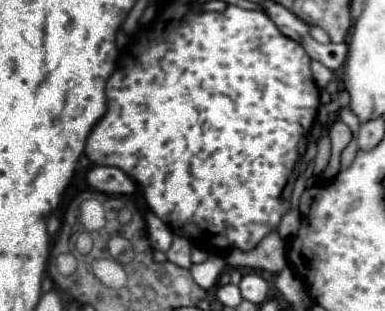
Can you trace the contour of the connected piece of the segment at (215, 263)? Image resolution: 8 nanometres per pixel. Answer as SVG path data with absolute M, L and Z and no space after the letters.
M209 252L209 258L207 258L205 262L191 266L191 274L193 274L193 280L195 280L201 288L209 290L211 286L217 284L219 274L223 272L223 268L225 268L223 256L219 256L217 252Z

